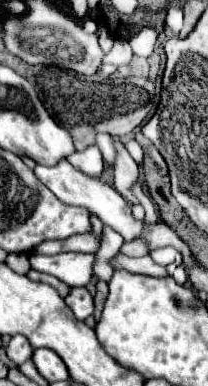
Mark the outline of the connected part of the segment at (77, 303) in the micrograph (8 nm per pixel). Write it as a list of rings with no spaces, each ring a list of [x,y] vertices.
[[[71,288],[71,292],[65,296],[65,304],[79,320],[85,320],[93,314],[93,298],[87,292],[87,288]]]

